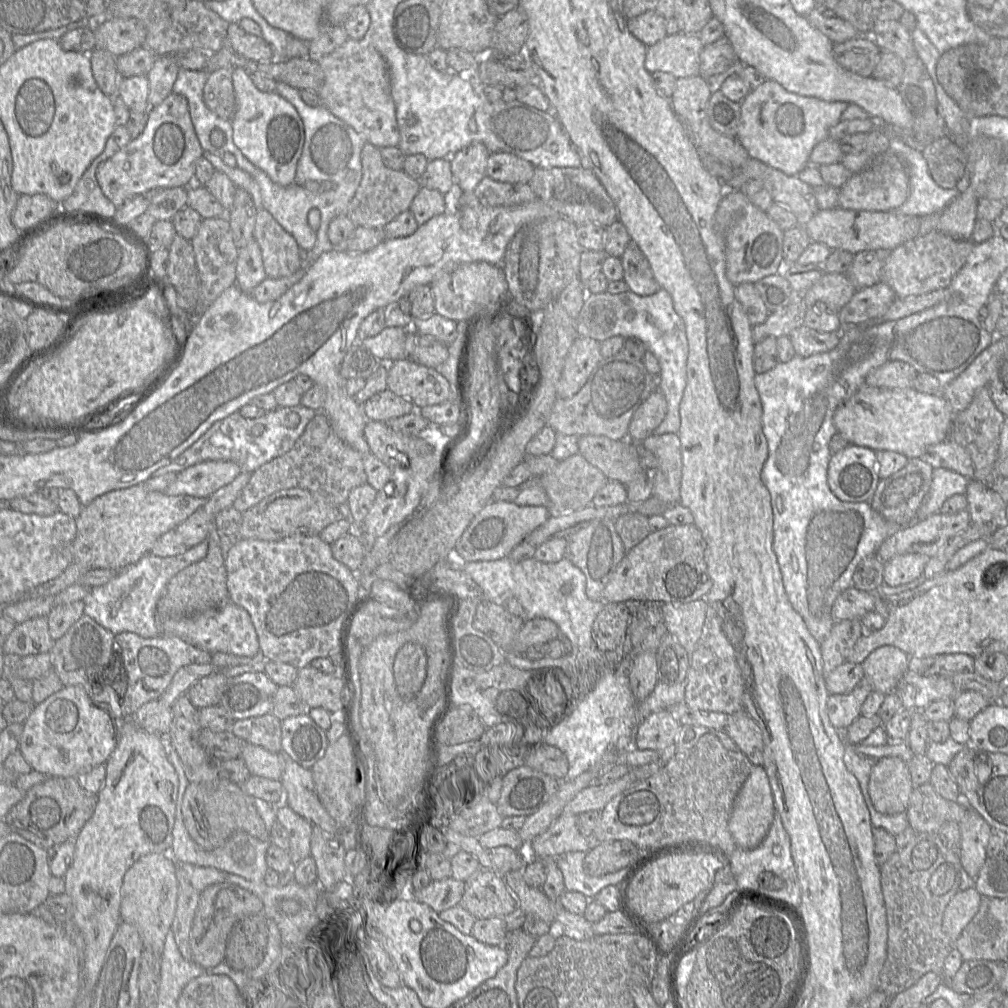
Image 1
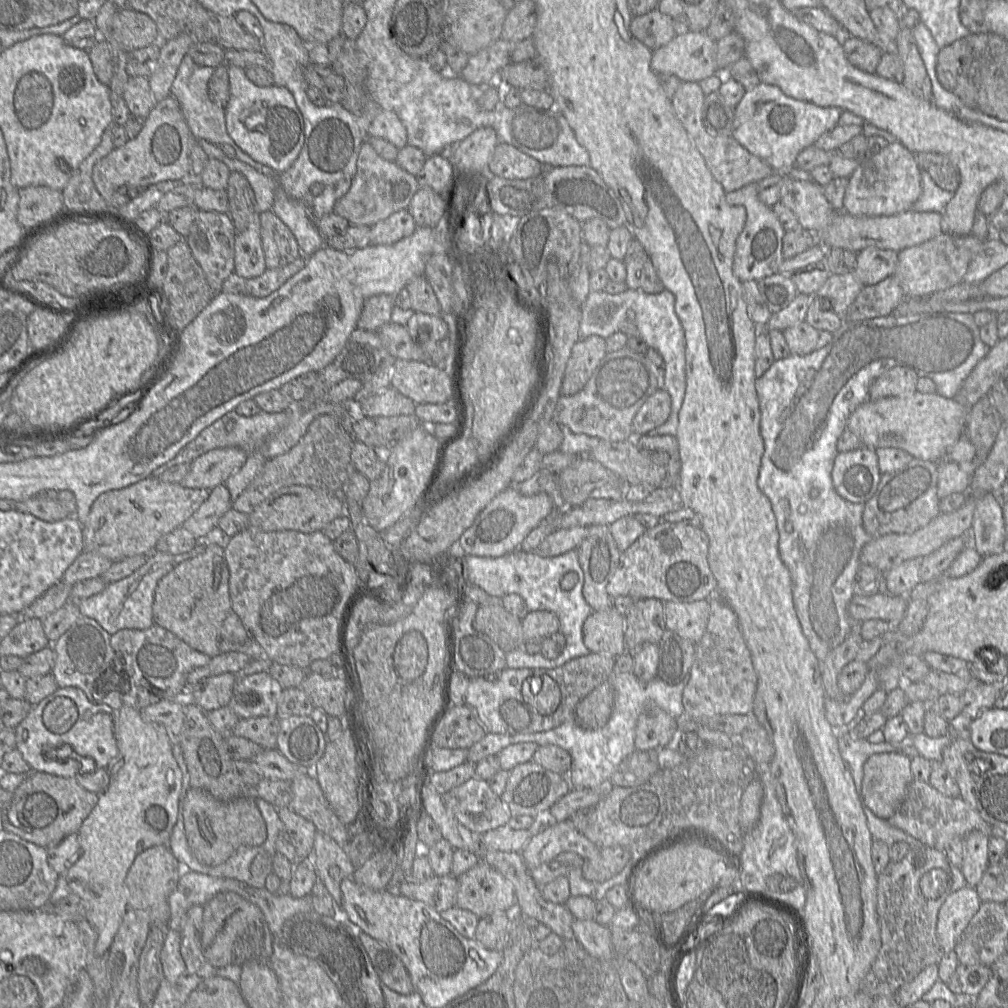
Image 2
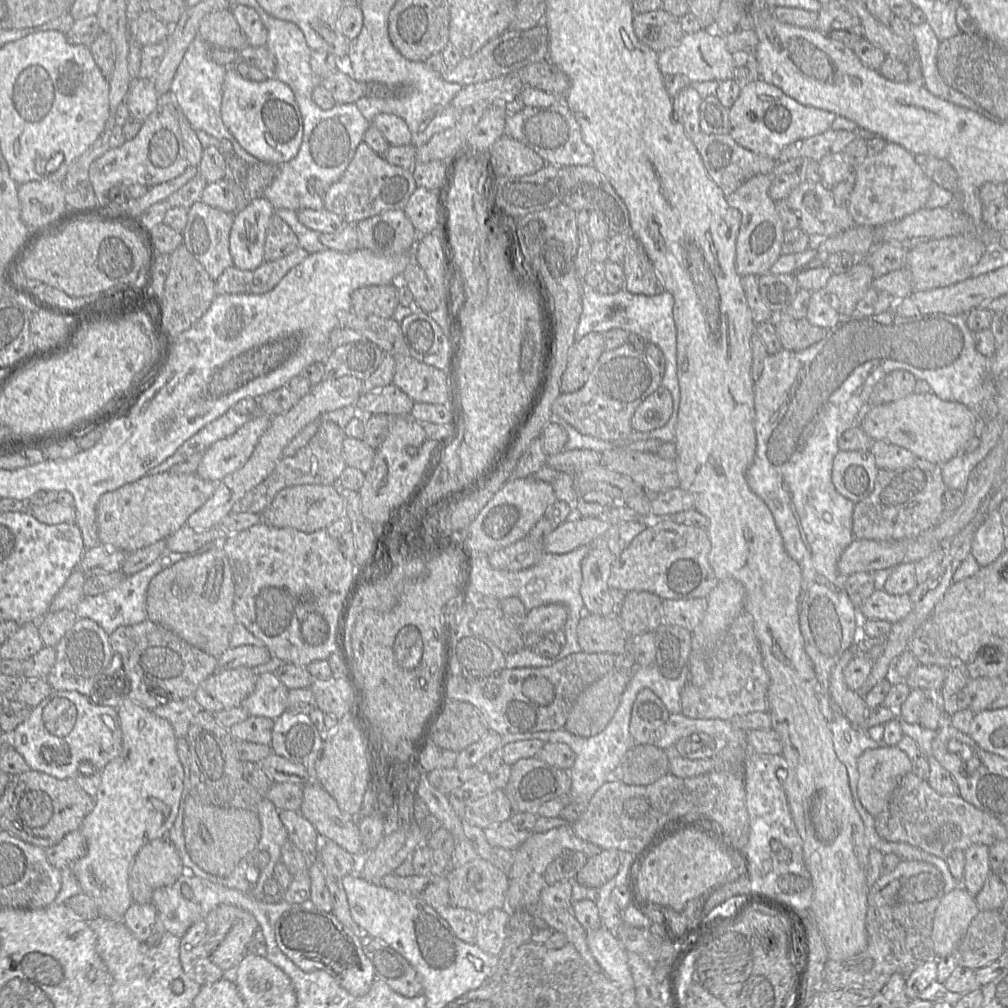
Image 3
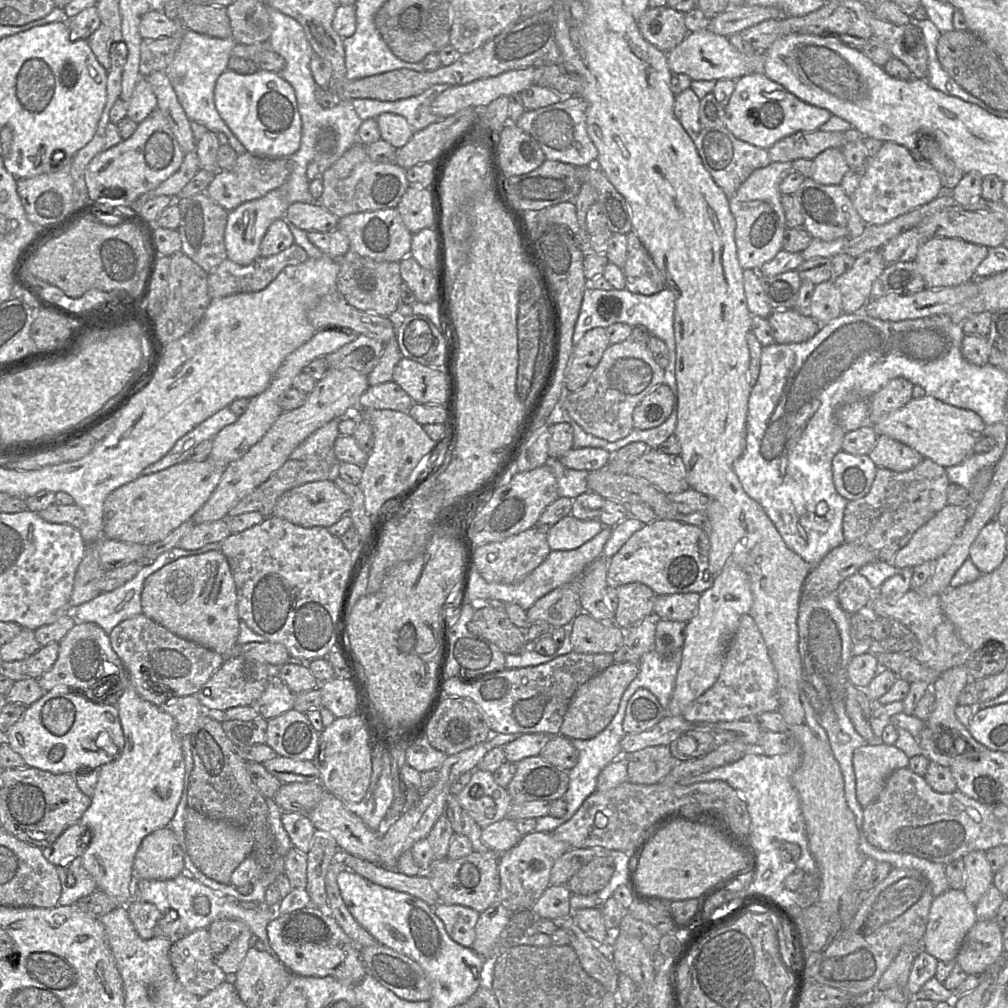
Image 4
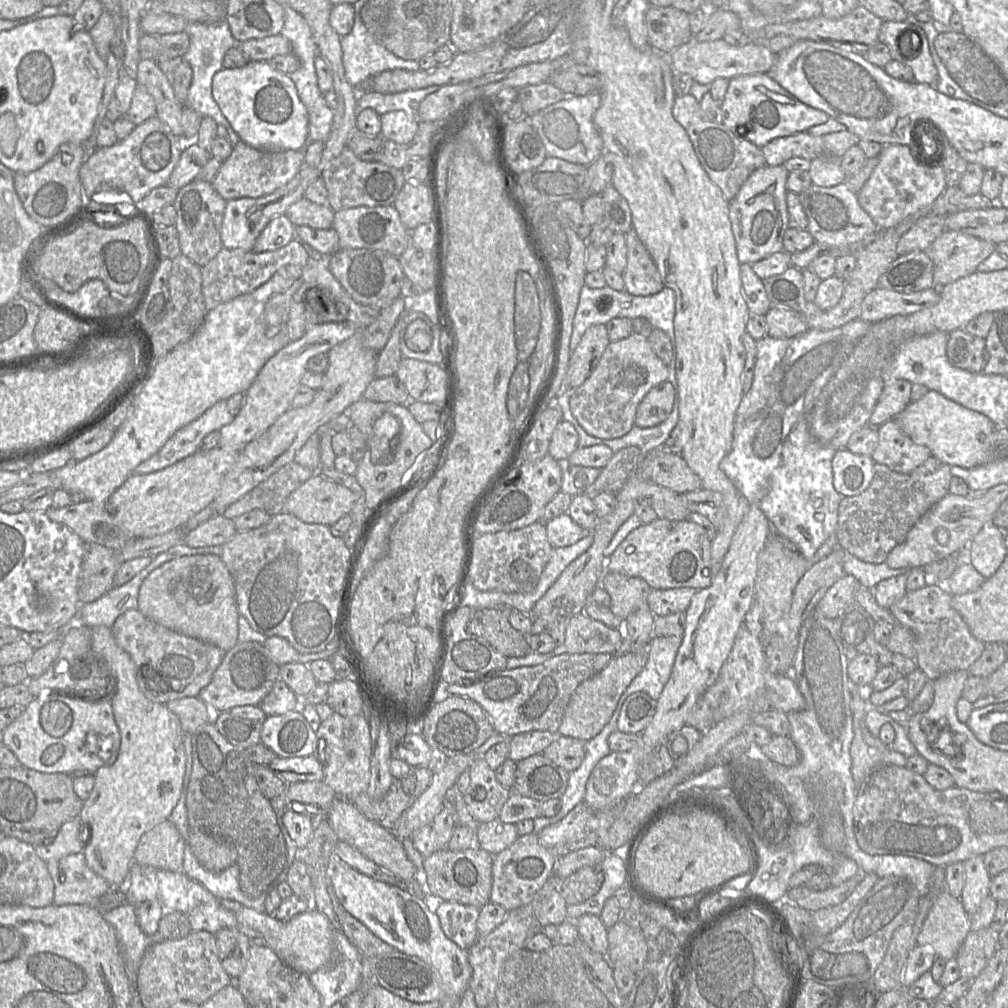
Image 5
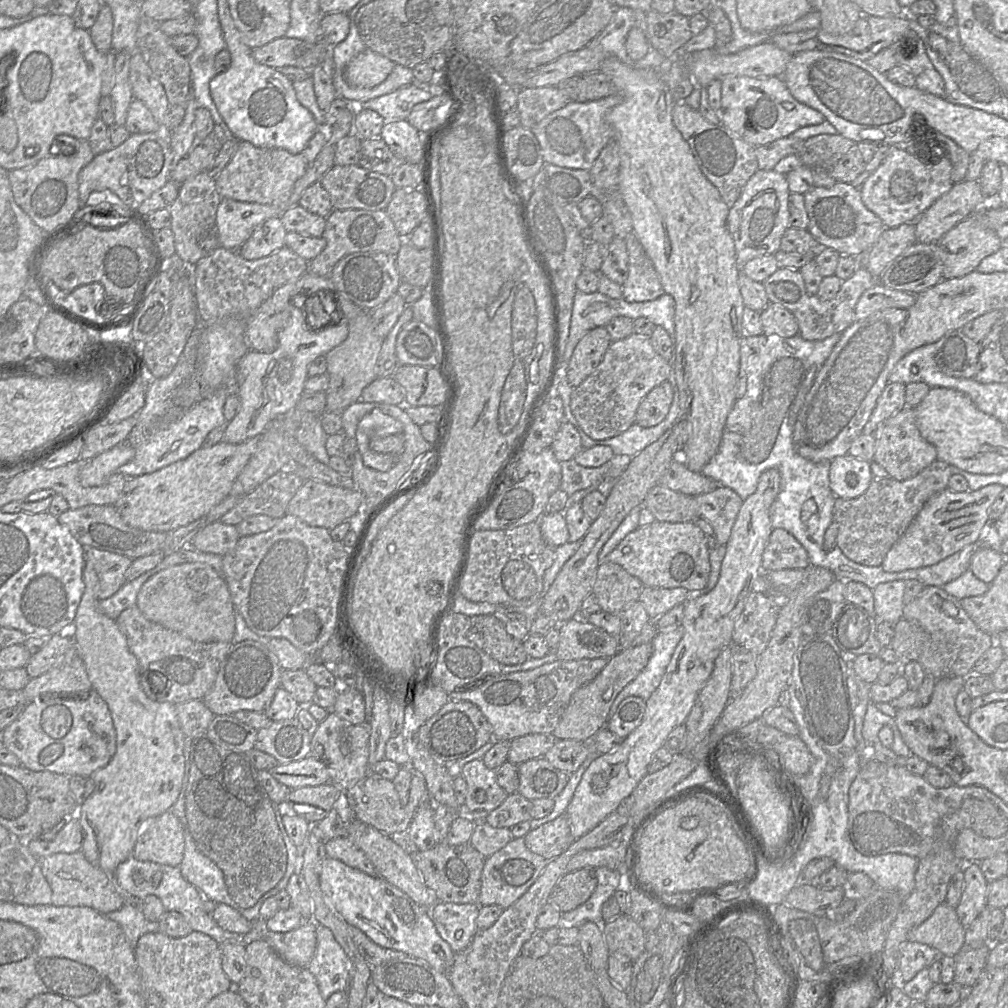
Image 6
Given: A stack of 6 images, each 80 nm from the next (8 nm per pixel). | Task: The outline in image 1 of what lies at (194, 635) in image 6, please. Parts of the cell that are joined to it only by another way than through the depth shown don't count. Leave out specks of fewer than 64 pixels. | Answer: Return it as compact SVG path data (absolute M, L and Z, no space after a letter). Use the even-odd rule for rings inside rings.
M215 524L211 525L206 542L208 544L207 555L178 572L168 582L158 601L159 625L161 618L184 618L209 609L221 608L230 601L223 543L221 543L221 533Z

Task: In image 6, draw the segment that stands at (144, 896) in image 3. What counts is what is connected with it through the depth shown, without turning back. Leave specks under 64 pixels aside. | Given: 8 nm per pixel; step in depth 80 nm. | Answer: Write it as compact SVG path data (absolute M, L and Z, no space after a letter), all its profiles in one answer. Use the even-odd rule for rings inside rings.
M166 811L145 825L132 855L140 861L179 866L184 856L185 830L180 820Z

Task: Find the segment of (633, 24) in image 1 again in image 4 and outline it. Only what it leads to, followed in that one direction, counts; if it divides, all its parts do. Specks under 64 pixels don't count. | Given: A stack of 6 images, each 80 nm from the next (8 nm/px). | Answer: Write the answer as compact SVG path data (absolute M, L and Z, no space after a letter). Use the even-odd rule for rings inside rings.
M666 5L648 8L637 21L637 25L647 42L667 54L689 33L684 19L684 13Z

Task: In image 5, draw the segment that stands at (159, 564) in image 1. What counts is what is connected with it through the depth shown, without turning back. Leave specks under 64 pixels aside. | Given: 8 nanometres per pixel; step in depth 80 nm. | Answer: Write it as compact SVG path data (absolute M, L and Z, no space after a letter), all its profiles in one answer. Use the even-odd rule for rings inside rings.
M149 564L134 578L132 578L130 581L123 584L122 586L113 587L108 593L103 595L99 599L95 600L94 602L80 605L78 609L76 624L83 624L90 628L95 626L106 626L108 628L112 628L116 619L121 614L125 613L128 610L138 608L138 593L140 586L142 582L146 579L146 577L159 566L160 565L158 565L156 568L152 570L151 565Z

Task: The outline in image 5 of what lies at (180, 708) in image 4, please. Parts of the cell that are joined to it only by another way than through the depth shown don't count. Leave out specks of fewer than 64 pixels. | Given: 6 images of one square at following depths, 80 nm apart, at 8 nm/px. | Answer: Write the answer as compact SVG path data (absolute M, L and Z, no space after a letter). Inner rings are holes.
M198 696L170 701L166 707L178 716L184 733L190 734L203 724L209 722L214 724L221 713L210 705L206 705Z

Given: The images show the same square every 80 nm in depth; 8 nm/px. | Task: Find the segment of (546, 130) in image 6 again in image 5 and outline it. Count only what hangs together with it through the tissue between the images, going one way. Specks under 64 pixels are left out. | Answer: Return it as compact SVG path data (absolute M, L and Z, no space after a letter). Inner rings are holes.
M600 94L566 96L563 100L549 105L531 117L527 122L541 140L546 155L570 163L589 166L602 153L602 139L593 123L593 115L600 106Z

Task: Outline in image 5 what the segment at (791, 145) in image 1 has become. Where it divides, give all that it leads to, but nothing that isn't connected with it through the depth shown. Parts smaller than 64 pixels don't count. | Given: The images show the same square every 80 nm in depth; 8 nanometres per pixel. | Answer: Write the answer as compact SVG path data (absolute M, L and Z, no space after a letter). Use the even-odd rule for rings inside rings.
M767 73L742 75L730 79L720 108L722 125L758 148L773 139L807 131L830 118L825 112L797 100Z

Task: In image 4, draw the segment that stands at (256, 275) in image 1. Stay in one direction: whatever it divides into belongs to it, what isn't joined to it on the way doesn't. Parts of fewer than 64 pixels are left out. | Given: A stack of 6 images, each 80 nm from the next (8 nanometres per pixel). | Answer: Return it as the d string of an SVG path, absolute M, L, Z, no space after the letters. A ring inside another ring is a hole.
M280 187L270 191L265 196L240 204L228 211L224 232L224 243L227 258L239 265L249 265L260 256L259 246L268 227L277 219L283 218L289 204Z

